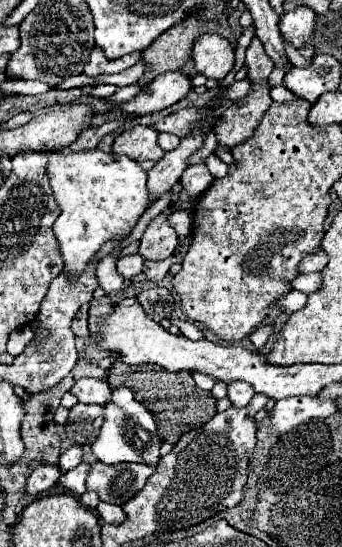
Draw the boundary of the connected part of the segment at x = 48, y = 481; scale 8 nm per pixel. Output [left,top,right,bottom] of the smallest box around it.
[26,465,60,497]

